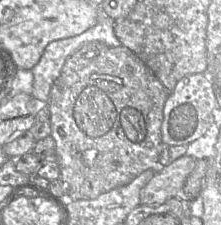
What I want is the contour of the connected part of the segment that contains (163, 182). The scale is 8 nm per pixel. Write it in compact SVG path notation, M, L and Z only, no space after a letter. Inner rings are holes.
M184 155L166 166L153 168L156 173L140 192L141 205L160 205L180 196L185 181L195 166L195 161Z

